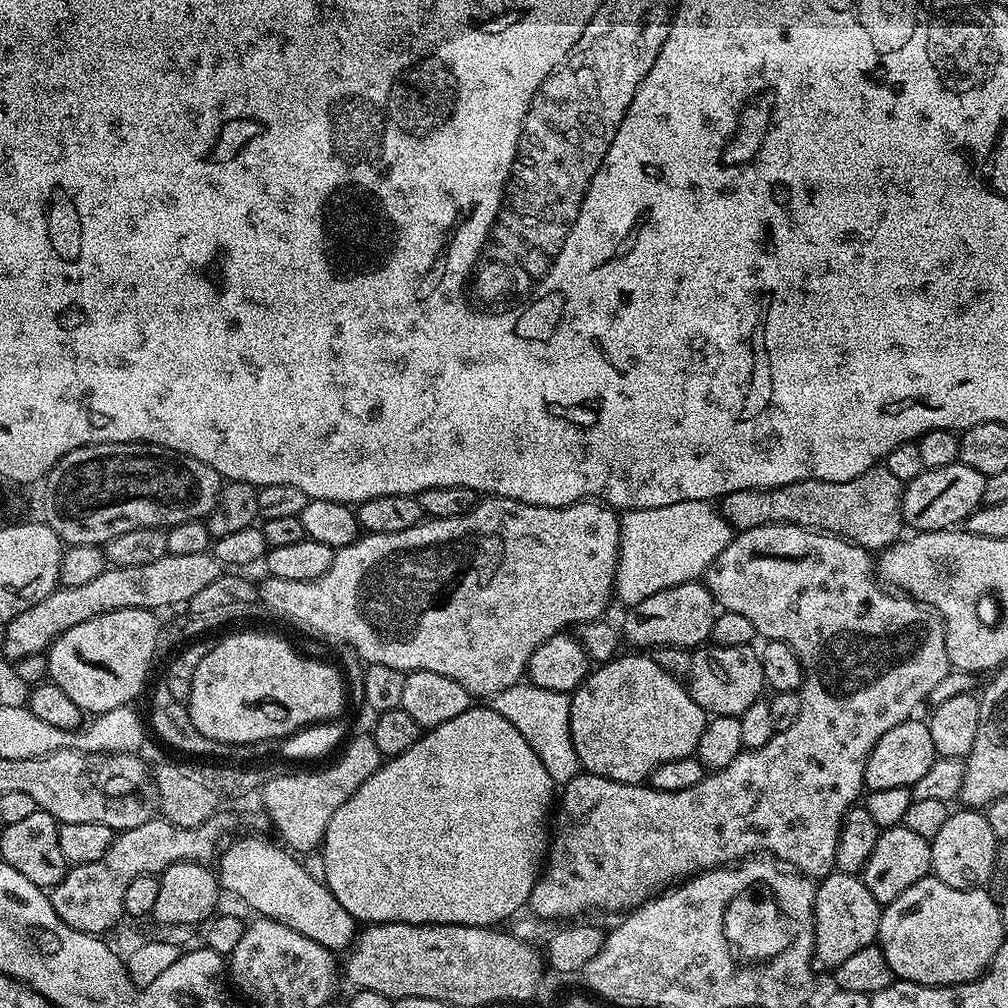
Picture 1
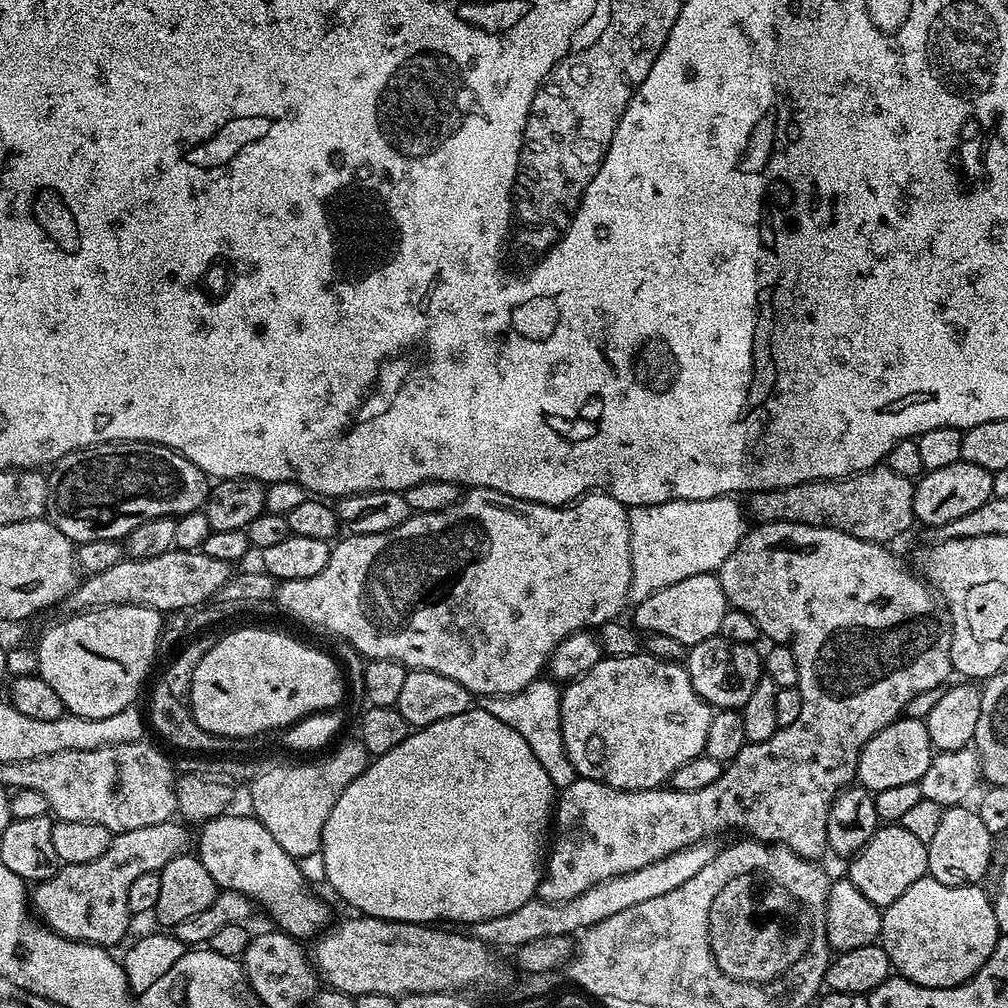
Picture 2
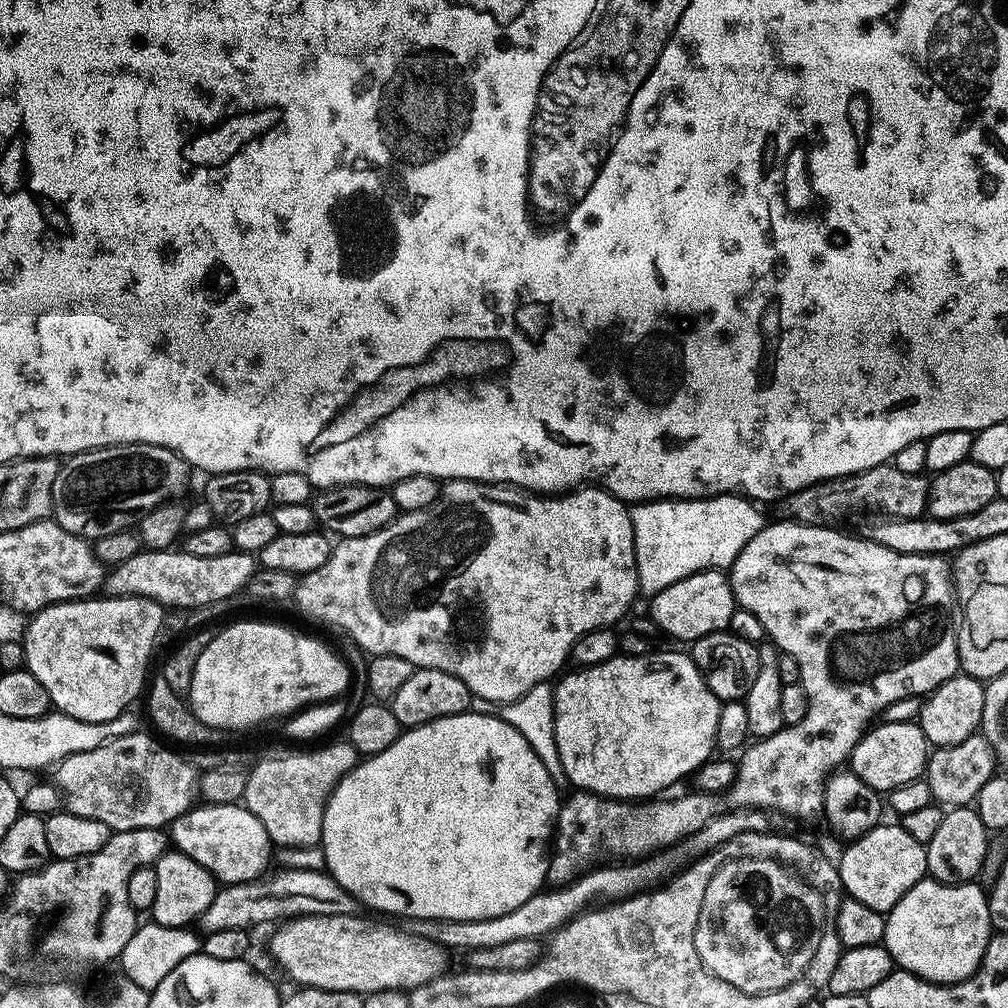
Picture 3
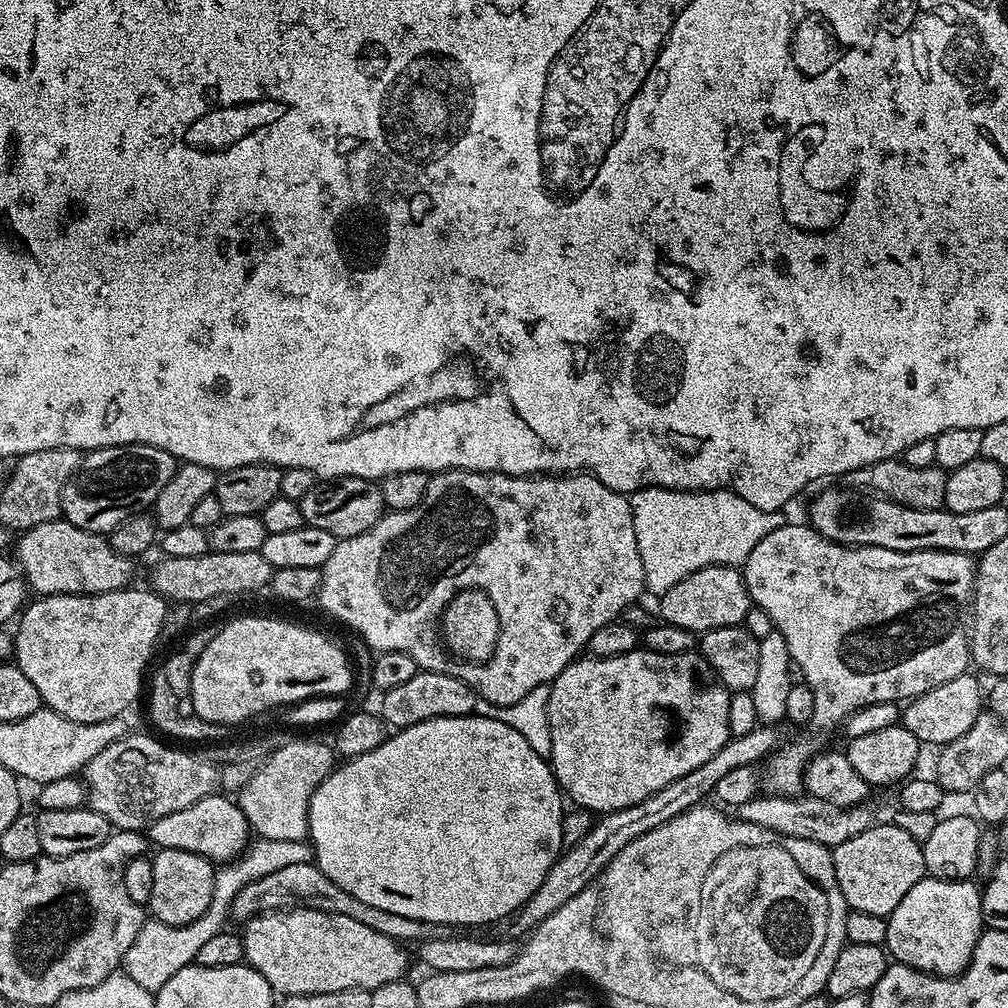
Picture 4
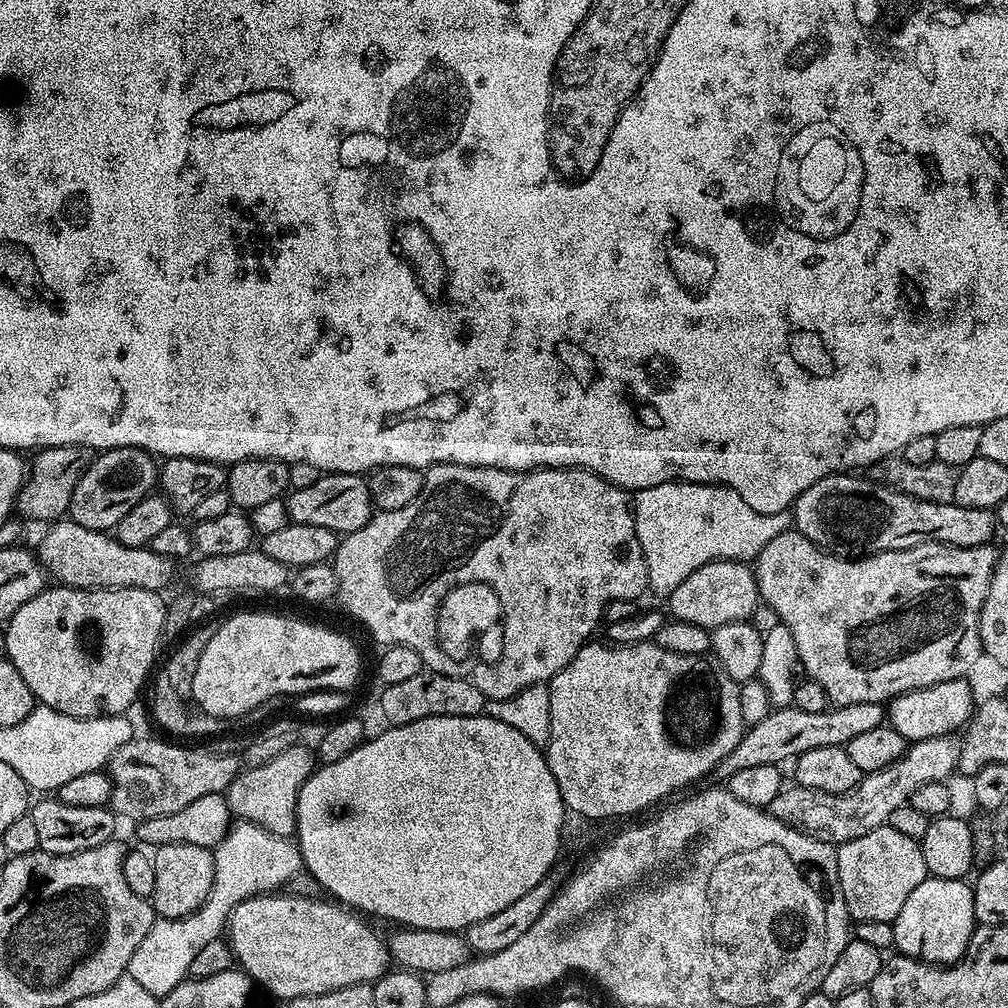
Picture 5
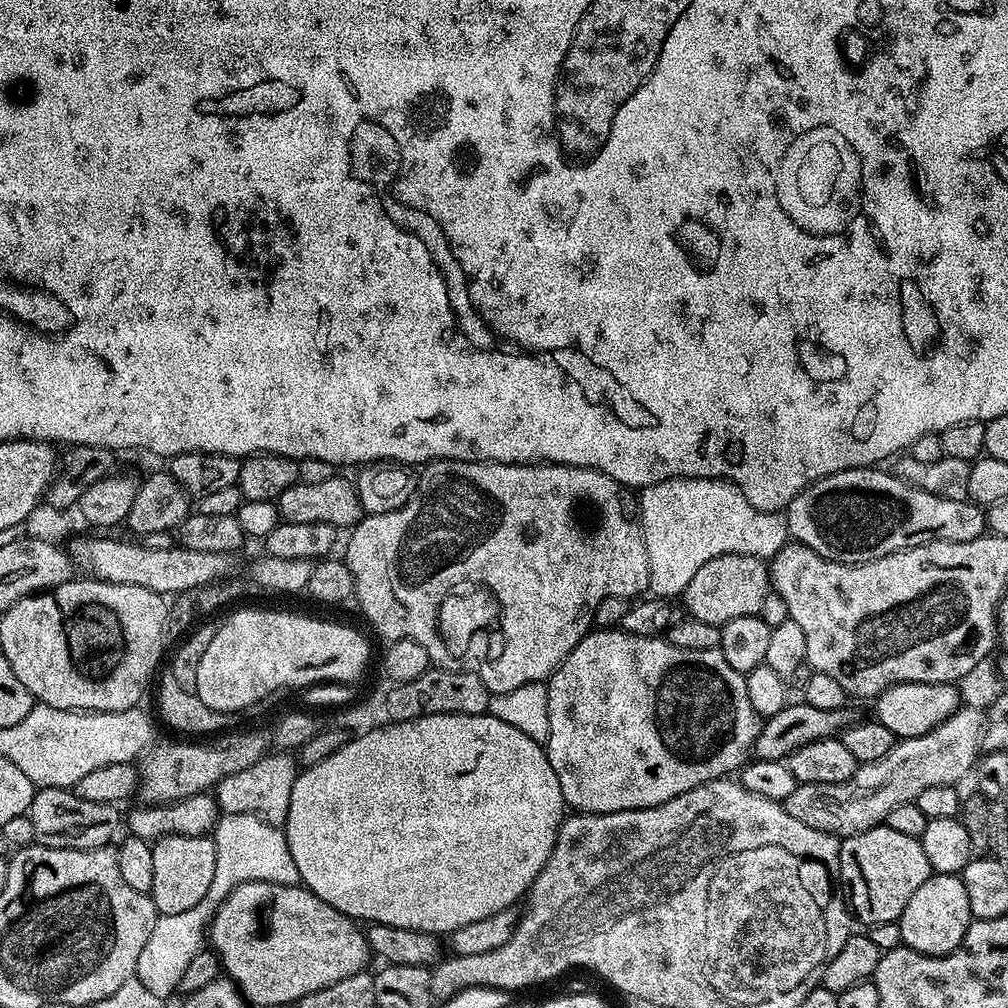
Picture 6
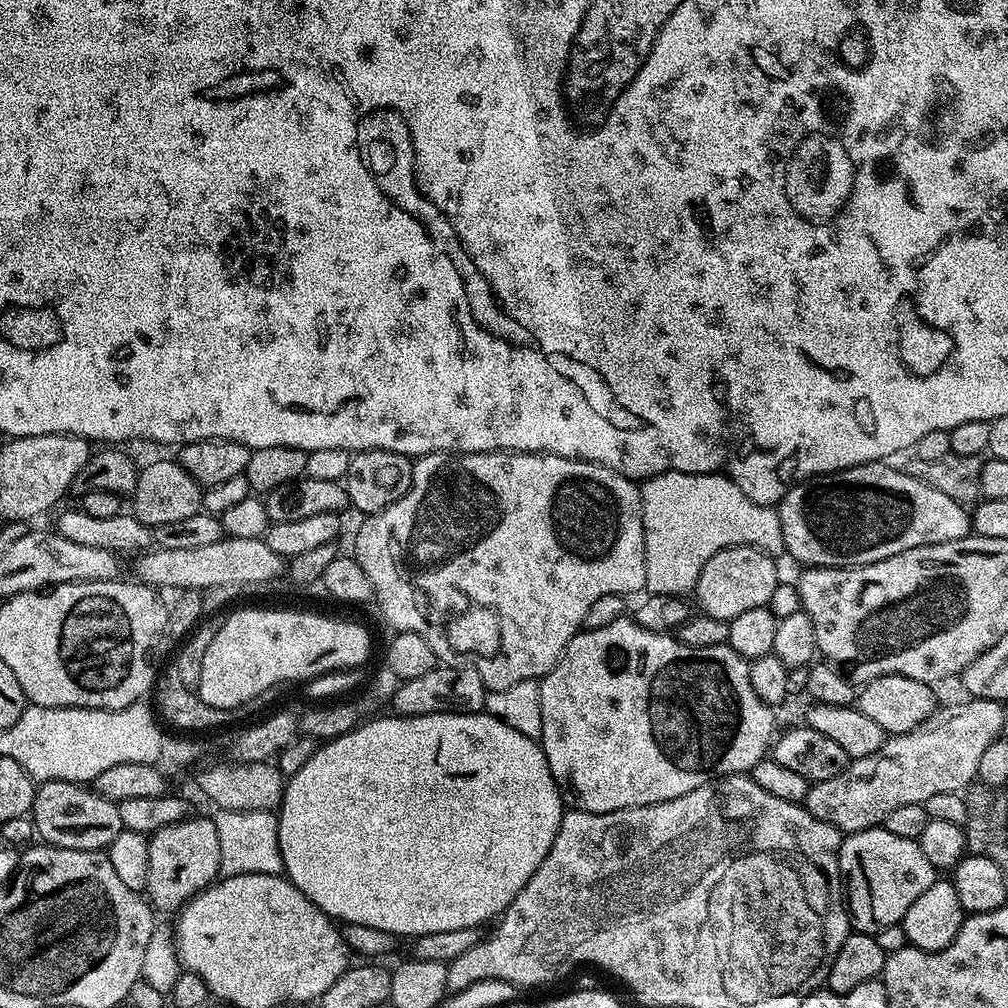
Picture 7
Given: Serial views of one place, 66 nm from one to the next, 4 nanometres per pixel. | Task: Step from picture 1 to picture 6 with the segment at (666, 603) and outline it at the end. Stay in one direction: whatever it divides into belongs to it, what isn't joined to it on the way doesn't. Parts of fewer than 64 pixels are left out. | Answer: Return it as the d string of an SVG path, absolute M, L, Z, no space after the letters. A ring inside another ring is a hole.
M722 554L718 558L710 558L710 562L690 578L682 603L688 607L689 617L722 626L734 618L758 616L769 590L770 568L765 561L746 554Z

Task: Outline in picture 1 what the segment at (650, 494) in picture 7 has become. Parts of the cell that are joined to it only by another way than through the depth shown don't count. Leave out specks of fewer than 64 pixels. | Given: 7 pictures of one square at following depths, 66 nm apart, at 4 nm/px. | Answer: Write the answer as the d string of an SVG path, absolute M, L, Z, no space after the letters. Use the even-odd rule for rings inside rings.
M707 500L674 502L674 506L635 508L620 516L620 549L616 563L614 596L624 606L642 602L658 590L691 584L707 573L709 566L726 550L734 530Z

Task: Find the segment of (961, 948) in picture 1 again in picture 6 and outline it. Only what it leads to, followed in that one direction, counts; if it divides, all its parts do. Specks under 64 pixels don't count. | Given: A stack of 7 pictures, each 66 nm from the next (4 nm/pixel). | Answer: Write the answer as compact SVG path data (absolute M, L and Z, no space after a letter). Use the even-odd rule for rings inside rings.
M959 875L929 876L922 886L906 902L898 921L901 945L927 956L945 956L950 954L962 942L966 930L972 924L970 901L966 898L966 886Z

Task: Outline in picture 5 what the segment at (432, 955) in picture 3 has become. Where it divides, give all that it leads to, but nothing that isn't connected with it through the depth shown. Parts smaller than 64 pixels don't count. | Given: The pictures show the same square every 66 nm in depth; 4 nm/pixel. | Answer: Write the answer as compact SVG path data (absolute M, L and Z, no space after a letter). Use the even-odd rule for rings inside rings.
M259 894L241 901L232 911L226 929L235 963L270 995L287 1002L351 984L374 982L389 971L387 943L372 932L370 925L363 924L355 911L326 898L280 895L284 894Z

